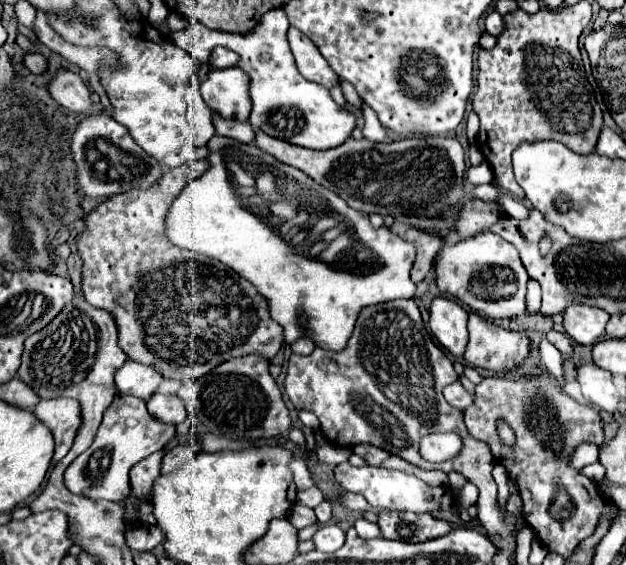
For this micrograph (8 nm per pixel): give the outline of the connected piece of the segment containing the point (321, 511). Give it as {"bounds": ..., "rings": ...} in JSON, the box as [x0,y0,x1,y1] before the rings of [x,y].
{"bounds":[314,497,333,523],"rings":[[[324,497],[323,501],[314,508],[319,523],[329,521],[332,516],[333,505]]]}

